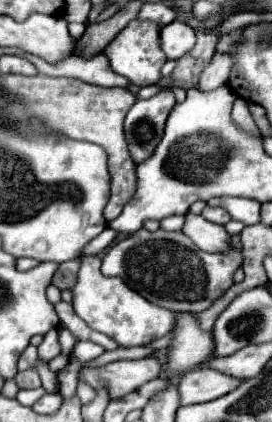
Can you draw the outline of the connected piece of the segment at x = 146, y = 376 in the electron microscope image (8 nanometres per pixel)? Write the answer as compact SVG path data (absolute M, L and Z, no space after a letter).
M144 357L138 361L114 361L98 369L84 369L80 377L98 389L106 385L112 399L124 397L132 389L142 387L144 383L156 379L160 375L160 361L156 357Z

